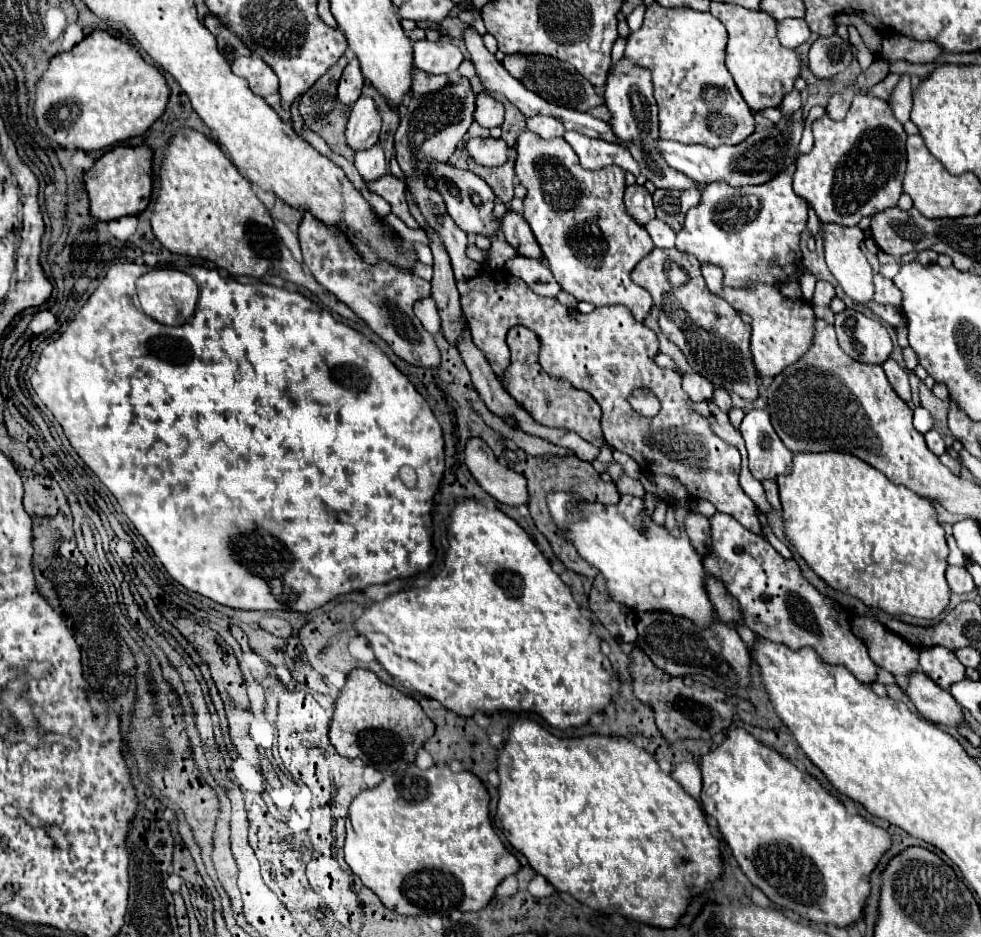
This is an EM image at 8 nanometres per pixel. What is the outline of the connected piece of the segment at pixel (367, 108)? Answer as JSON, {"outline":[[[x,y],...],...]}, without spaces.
{"outline":[[[362,95],[354,105],[346,125],[346,141],[354,151],[376,145],[382,127],[382,117],[372,97]]]}

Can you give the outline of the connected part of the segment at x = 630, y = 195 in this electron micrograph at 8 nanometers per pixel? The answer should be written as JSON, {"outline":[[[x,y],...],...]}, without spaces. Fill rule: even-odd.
{"outline":[[[630,185],[624,191],[624,205],[626,213],[640,225],[646,225],[654,219],[654,205],[652,195],[646,191],[644,185]]]}

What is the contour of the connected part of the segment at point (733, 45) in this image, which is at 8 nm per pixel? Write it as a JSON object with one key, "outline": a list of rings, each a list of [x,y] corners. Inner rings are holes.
{"outline":[[[710,3],[710,13],[718,17],[728,29],[726,45],[726,67],[736,81],[748,107],[756,113],[768,107],[780,107],[782,99],[794,89],[794,81],[800,77],[800,55],[796,49],[780,45],[776,27],[778,21],[764,11],[750,11],[740,5],[730,3]]]}

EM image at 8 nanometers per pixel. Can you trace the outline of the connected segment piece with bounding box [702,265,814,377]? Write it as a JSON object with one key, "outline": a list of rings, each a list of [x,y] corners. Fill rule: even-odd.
{"outline":[[[702,265],[702,275],[710,292],[724,297],[738,313],[746,313],[752,317],[750,353],[754,369],[760,377],[776,377],[806,353],[812,341],[814,327],[814,311],[810,303],[790,301],[782,297],[778,289],[770,289],[770,285],[754,285],[752,289],[722,289],[723,273],[715,265]]]}

